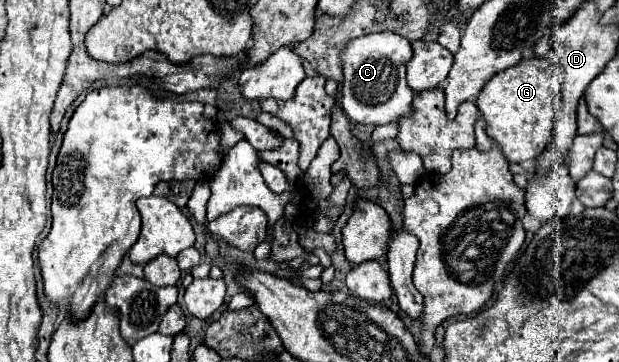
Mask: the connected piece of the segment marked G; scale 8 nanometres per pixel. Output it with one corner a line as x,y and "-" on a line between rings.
542,57
522,59
512,69
498,73
490,79
476,99
480,113
486,119
486,133
500,145
510,163
534,161
552,141
554,109
550,89
550,61

